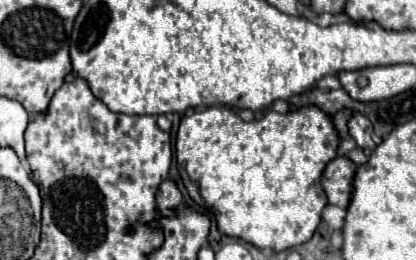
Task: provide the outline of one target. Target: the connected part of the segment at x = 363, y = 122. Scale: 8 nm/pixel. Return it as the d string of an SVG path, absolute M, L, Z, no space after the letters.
M362 113L352 115L352 119L348 121L348 129L350 129L352 139L358 143L358 147L364 149L366 153L370 153L376 147L376 143L372 141L372 133L374 133L372 123Z

